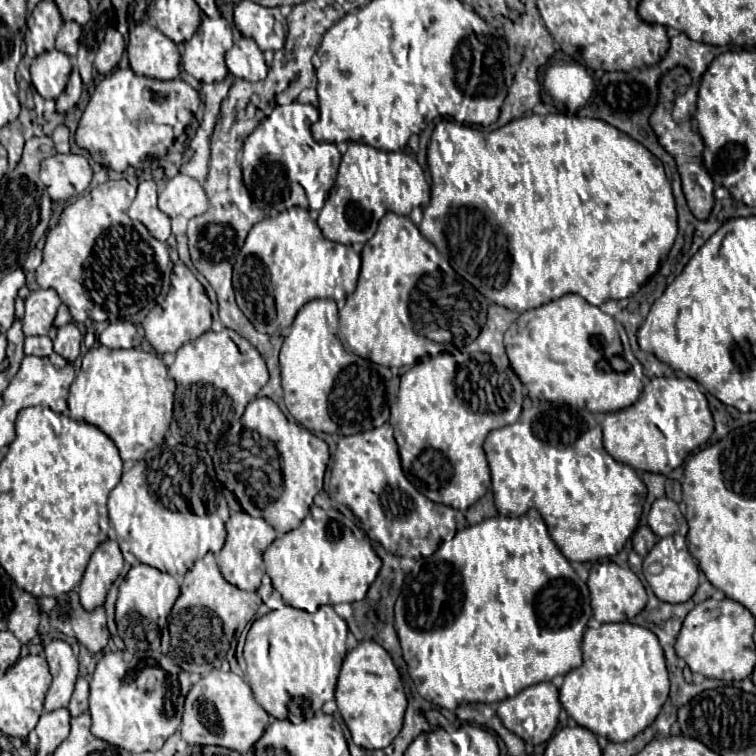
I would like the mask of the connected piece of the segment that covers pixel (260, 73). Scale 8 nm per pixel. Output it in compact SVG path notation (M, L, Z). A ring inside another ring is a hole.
M237 38L233 48L225 54L225 64L235 78L243 78L249 82L265 80L268 65L264 59L264 52L251 38Z

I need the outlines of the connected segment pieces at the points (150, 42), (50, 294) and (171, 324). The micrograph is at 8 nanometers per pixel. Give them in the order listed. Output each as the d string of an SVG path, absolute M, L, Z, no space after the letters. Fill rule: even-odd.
M147 22L130 29L127 54L135 74L155 80L175 80L181 74L181 56L175 42Z
M35 290L25 300L25 316L23 316L23 332L25 336L47 334L53 326L53 318L57 314L61 300L55 290Z
M177 262L171 272L171 288L163 304L156 304L155 308L145 316L143 330L147 342L155 348L157 354L171 352L175 354L185 342L191 342L199 338L203 332L211 328L211 310L209 310L209 298L201 286L201 282L191 274L191 270Z

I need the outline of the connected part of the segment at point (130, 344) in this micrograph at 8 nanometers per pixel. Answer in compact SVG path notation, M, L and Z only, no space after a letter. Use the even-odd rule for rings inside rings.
M115 322L109 324L101 336L99 342L107 348L135 348L139 344L137 330L131 322Z

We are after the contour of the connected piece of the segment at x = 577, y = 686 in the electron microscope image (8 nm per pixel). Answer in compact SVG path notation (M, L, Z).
M631 622L587 628L583 636L583 664L563 676L559 702L579 726L611 742L627 742L645 730L659 714L669 694L663 648L651 630Z

